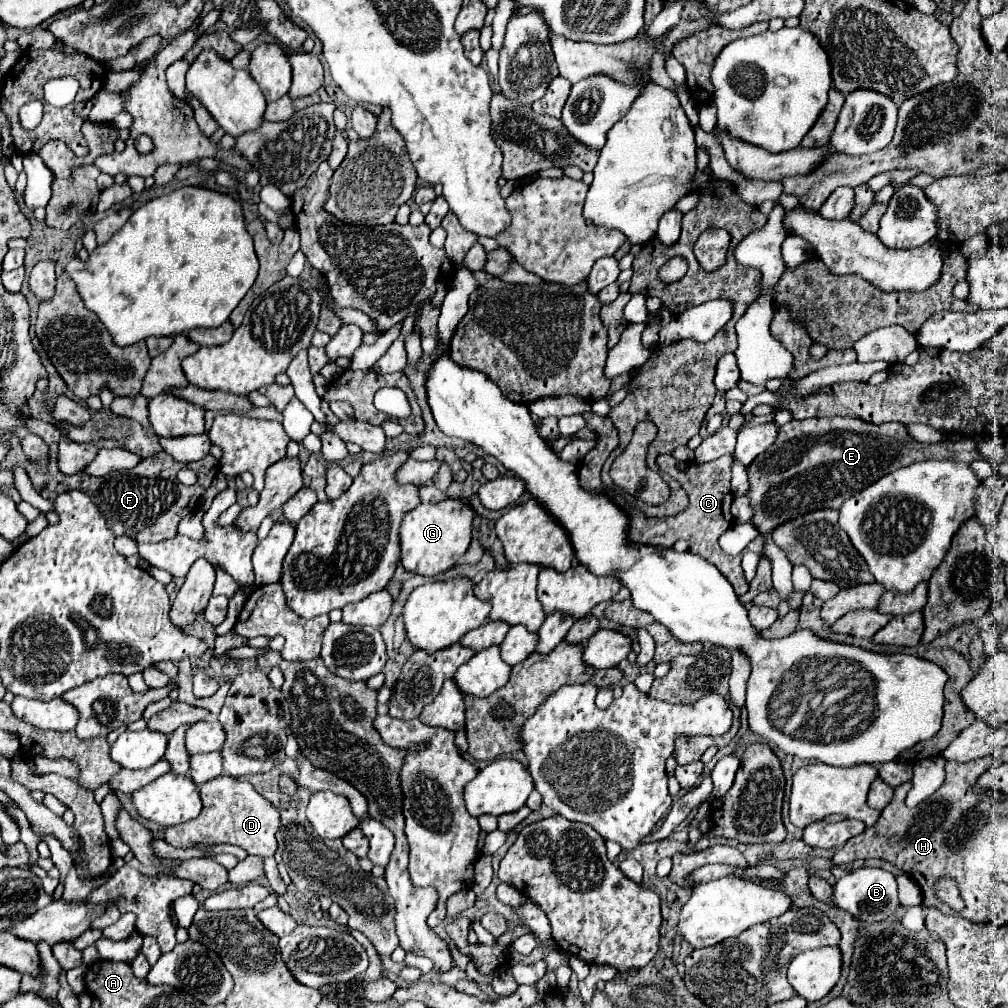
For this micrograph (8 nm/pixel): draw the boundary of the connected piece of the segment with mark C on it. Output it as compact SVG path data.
M660 454L658 456L658 466L660 466L662 472L666 472L674 480L678 480L680 486L686 490L686 494L688 494L688 508L682 510L680 514L674 514L674 516L648 518L648 516L640 514L639 511L629 505L623 506L622 508L631 515L630 525L628 526L630 538L634 542L644 542L644 544L665 548L671 548L679 539L688 540L692 554L698 554L704 560L708 560L710 564L714 564L730 580L730 584L734 586L738 596L746 594L748 592L748 584L744 580L744 572L742 572L742 566L740 566L742 554L728 556L718 546L718 536L727 529L727 525L733 522L731 505L732 500L734 500L734 494L730 490L730 456L722 456L716 462L708 462L708 464L704 464L698 470L694 462L674 460L672 454Z

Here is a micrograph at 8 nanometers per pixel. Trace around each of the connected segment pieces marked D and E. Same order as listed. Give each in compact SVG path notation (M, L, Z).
M222 774L216 780L210 780L200 786L200 798L204 804L200 816L188 820L188 824L180 824L176 832L166 832L166 842L180 848L190 848L194 842L224 842L242 846L248 854L258 854L264 858L274 856L278 846L276 832L280 828L280 812L272 802L260 796L250 782Z
M836 416L836 418L792 420L780 426L780 430L784 430L784 442L774 444L770 450L756 456L756 460L748 466L750 490L746 492L746 496L750 498L750 506L754 512L750 524L754 524L760 534L770 534L780 524L814 510L824 510L824 508L840 510L844 500L852 496L852 488L856 494L866 486L874 484L876 480L880 480L884 474L932 458L932 444L918 446L918 442L906 432L906 426L900 422L888 422L878 426L878 424L868 424L860 418Z

